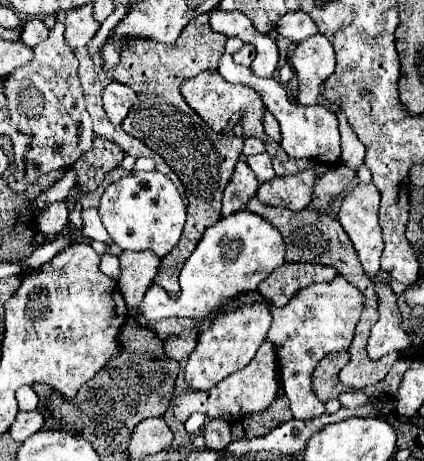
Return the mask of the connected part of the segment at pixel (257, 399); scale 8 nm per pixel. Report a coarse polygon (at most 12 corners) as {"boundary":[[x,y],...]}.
{"boundary":[[275,351],[253,361],[207,391],[175,399],[179,421],[195,411],[241,421],[275,397]]}

